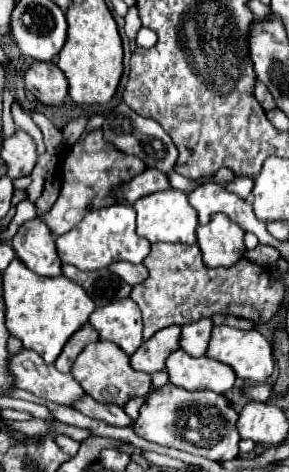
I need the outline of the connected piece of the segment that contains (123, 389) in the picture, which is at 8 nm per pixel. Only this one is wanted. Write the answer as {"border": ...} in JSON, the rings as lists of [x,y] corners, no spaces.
{"border":[[[96,341],[88,345],[74,361],[72,375],[80,383],[84,393],[92,395],[100,403],[114,403],[118,407],[124,407],[134,397],[146,397],[152,391],[150,375],[132,369],[130,357],[116,343],[108,341]]]}

